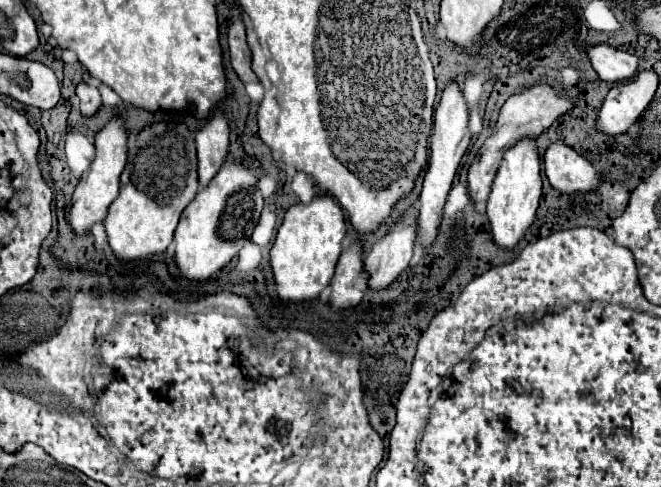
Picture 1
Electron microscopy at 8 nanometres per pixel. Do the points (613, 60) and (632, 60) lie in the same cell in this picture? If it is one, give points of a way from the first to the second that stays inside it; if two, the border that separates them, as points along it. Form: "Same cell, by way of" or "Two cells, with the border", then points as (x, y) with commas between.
Same cell, by way of (619, 58)

